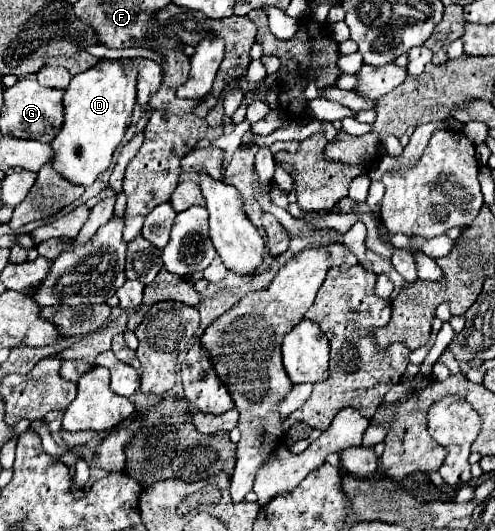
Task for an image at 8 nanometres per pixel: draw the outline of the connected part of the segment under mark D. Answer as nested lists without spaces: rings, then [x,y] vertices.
[[[99,61],[95,67],[75,75],[65,91],[63,97],[63,105],[65,105],[65,123],[63,129],[59,131],[59,135],[51,141],[55,157],[51,167],[55,171],[59,171],[67,181],[71,181],[73,185],[91,185],[111,163],[113,151],[119,147],[119,143],[123,141],[125,131],[131,125],[131,115],[133,115],[133,107],[137,103],[137,89],[135,89],[135,81],[137,81],[137,69],[131,69],[129,73],[123,71],[123,61]]]

